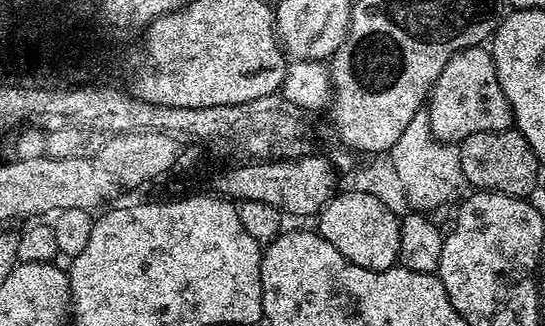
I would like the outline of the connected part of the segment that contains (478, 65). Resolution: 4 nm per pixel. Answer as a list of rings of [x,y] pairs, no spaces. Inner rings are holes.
[[[486,45],[470,46],[445,64],[445,72],[441,72],[431,90],[425,117],[432,134],[440,142],[448,144],[458,144],[465,136],[473,136],[477,132],[497,132],[512,125],[509,100],[505,100],[505,92],[501,92],[495,61]]]

